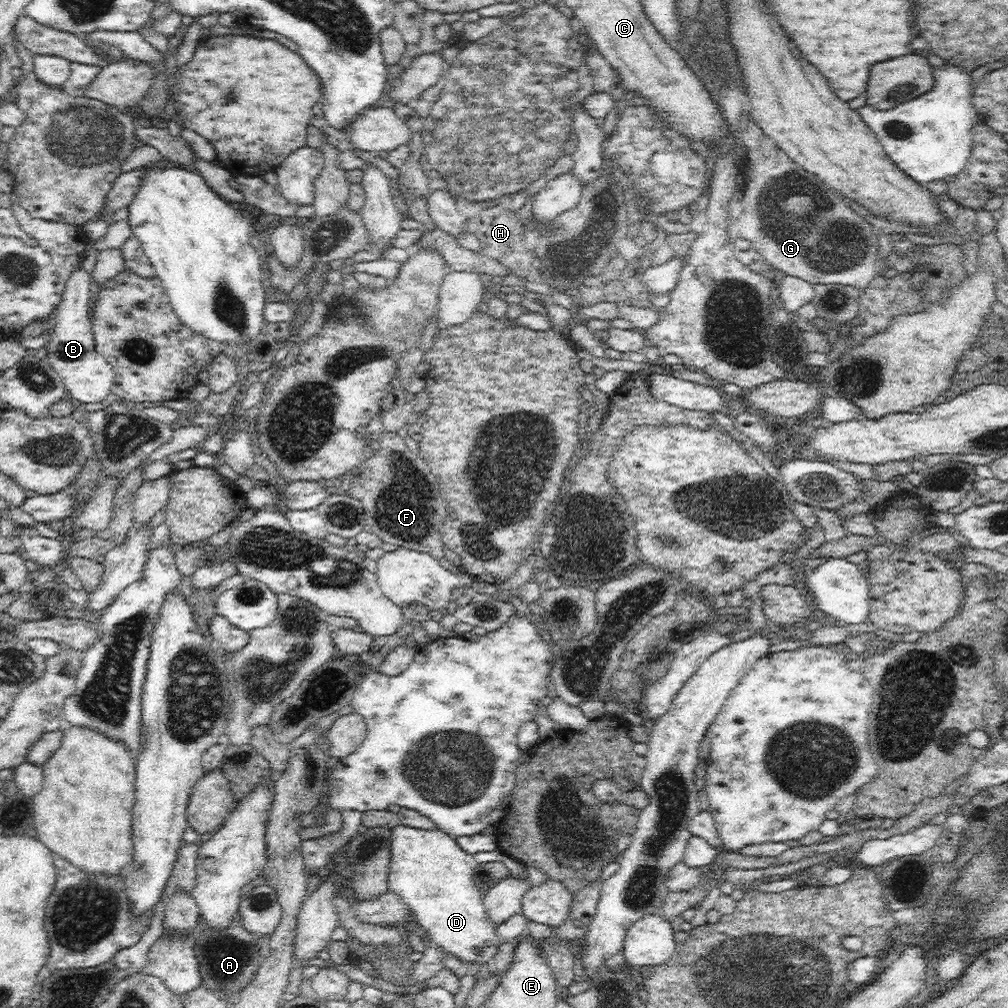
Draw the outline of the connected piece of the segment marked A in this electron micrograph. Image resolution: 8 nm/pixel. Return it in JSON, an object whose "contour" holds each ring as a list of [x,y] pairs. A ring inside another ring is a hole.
{"contour":[[[231,923],[228,928],[204,929],[194,944],[194,955],[202,975],[202,988],[210,991],[236,994],[254,978],[264,958],[256,945],[257,935],[246,930],[242,924]]]}

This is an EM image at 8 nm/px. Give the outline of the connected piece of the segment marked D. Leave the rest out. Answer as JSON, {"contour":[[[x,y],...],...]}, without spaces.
{"contour":[[[406,825],[395,826],[390,842],[390,868],[388,872],[388,888],[405,902],[414,918],[426,930],[430,943],[444,952],[457,956],[469,964],[487,963],[500,948],[500,937],[496,935],[496,926],[488,918],[483,903],[483,893],[475,883],[477,865],[473,855],[468,854],[456,842],[455,837],[439,828],[420,829]]]}

